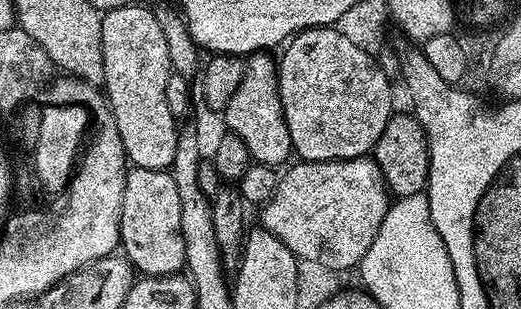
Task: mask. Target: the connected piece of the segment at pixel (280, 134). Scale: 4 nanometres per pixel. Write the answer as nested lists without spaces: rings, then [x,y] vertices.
[[[265,51],[255,52],[246,60],[244,78],[232,94],[232,102],[224,110],[226,127],[235,132],[248,146],[251,161],[271,166],[285,165],[291,159],[292,149],[288,122],[284,118],[284,110],[280,106],[280,90],[278,89],[278,65],[275,57]]]

